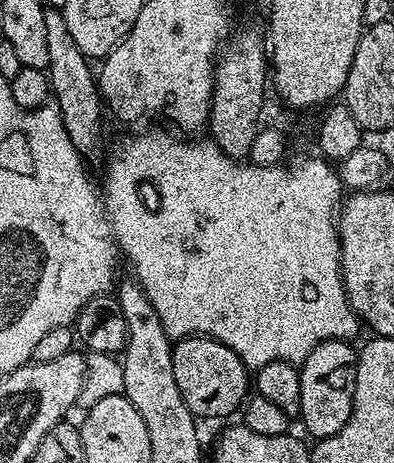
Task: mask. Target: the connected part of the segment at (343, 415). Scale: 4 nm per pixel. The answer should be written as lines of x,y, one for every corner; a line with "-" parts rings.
330,339
321,345
317,345
305,357
299,367
299,380
301,381
301,405
299,415
303,423
307,426
307,431
312,435
312,440
318,441
325,437
333,437
349,421
349,413
353,409
353,393
355,392
355,378
357,377
357,365
359,356
356,348
351,348
352,344
346,339

